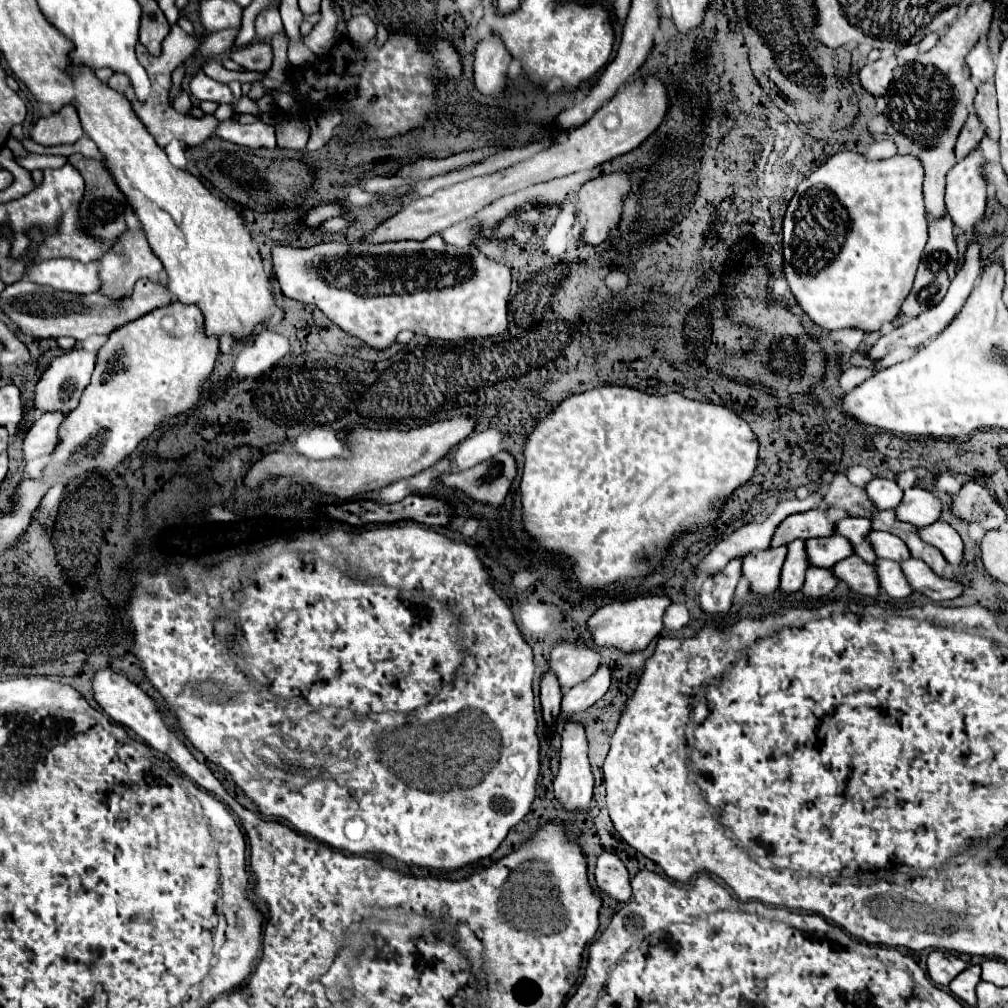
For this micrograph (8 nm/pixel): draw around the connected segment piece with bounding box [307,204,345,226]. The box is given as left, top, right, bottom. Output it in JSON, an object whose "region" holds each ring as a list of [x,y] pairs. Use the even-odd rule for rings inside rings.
{"region":[[[327,204],[327,206],[321,206],[321,208],[315,208],[309,212],[307,216],[307,226],[317,226],[321,222],[325,222],[327,218],[333,218],[333,216],[339,216],[343,214],[345,208],[339,206],[339,204]]]}

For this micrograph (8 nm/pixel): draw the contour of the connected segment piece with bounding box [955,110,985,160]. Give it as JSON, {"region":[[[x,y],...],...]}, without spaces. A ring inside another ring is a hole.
{"region":[[[971,110],[969,116],[967,116],[967,122],[957,138],[957,146],[955,146],[955,156],[957,160],[965,158],[975,146],[979,146],[981,138],[985,136],[985,130],[983,130],[983,124],[979,122],[979,118],[975,118],[975,112]]]}

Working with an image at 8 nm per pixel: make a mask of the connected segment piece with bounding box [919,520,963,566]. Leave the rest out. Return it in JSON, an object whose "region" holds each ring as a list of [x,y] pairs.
{"region":[[[939,520],[939,522],[935,522],[935,526],[919,528],[919,534],[927,544],[939,548],[949,564],[953,564],[953,566],[961,564],[961,560],[963,560],[963,540],[947,522]]]}

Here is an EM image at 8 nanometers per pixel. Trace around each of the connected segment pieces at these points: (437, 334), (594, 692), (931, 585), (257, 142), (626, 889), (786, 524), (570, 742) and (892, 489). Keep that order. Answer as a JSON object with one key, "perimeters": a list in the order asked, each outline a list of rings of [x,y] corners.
{"perimeters":[[[[439,234],[429,236],[423,242],[399,240],[399,242],[327,242],[311,248],[273,246],[273,272],[281,286],[281,292],[297,302],[319,308],[329,320],[333,320],[345,332],[361,338],[375,350],[395,344],[395,336],[405,328],[415,328],[419,322],[431,324],[429,338],[443,340],[467,340],[485,338],[491,334],[503,334],[507,330],[507,302],[511,288],[511,274],[505,266],[489,260],[475,246],[457,248],[447,244]]],[[[601,662],[599,670],[587,678],[587,682],[581,682],[579,686],[573,686],[569,692],[563,694],[561,700],[561,710],[567,712],[567,716],[587,710],[593,702],[597,702],[611,684],[611,662]]],[[[909,558],[905,562],[901,562],[903,572],[907,576],[907,580],[911,582],[911,586],[925,594],[927,598],[941,602],[941,600],[951,600],[963,594],[963,584],[945,576],[937,576],[923,560],[917,558]]],[[[229,104],[219,105],[213,114],[219,121],[220,125],[215,130],[215,134],[227,142],[239,144],[243,148],[275,148],[275,126],[267,122],[253,122],[253,124],[239,124],[231,121],[231,108]]],[[[603,852],[597,858],[595,880],[597,880],[599,890],[607,892],[611,898],[615,898],[619,902],[625,902],[631,898],[629,872],[617,854]]],[[[817,508],[817,510],[809,510],[785,518],[775,530],[771,546],[789,544],[795,538],[807,540],[807,538],[831,536],[831,534],[835,534],[835,522],[827,518],[827,508]]],[[[565,720],[563,734],[561,734],[561,752],[559,752],[559,772],[553,780],[555,788],[555,798],[571,810],[587,810],[589,802],[593,798],[593,772],[589,768],[589,758],[587,758],[587,736],[585,728],[579,722]]],[[[873,478],[865,486],[865,490],[873,500],[873,504],[879,506],[879,510],[889,510],[893,506],[899,506],[899,502],[903,500],[903,490],[893,478]]]]}

